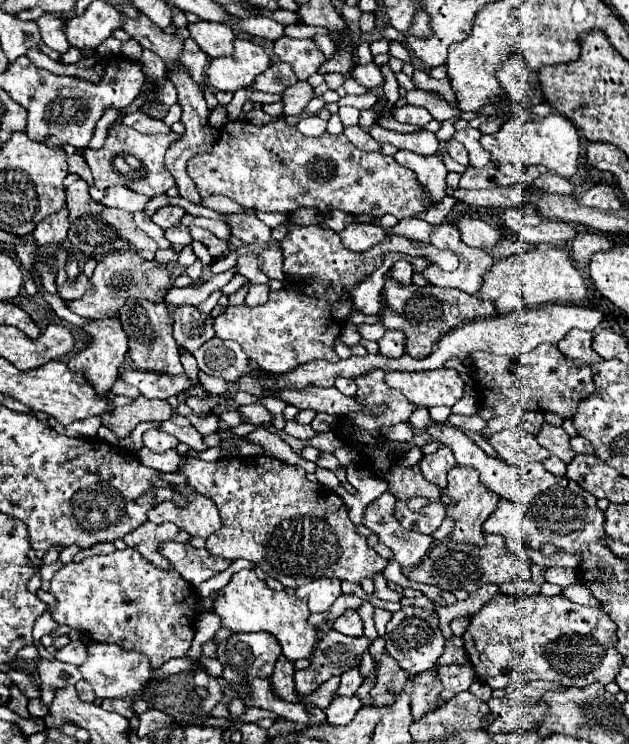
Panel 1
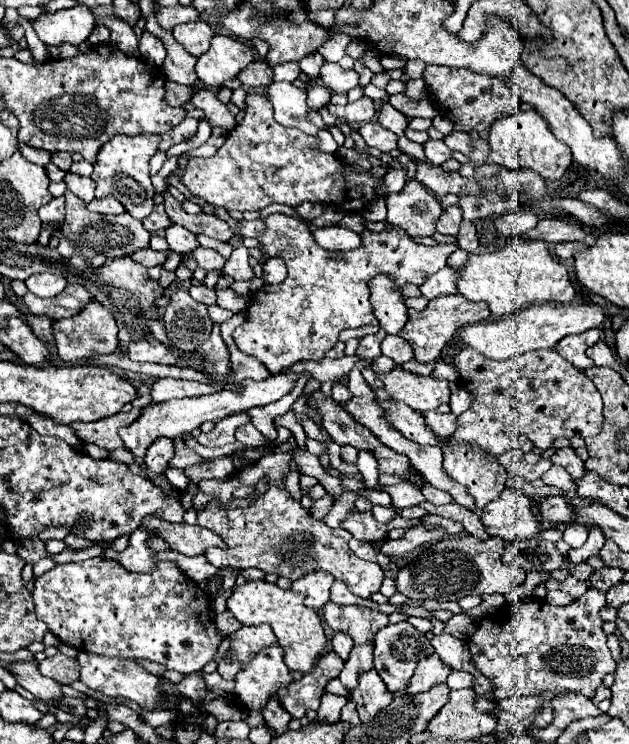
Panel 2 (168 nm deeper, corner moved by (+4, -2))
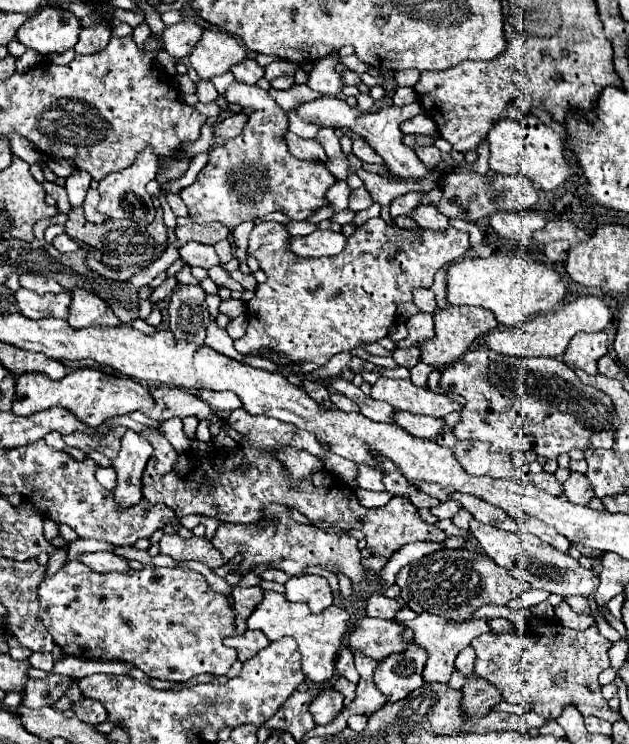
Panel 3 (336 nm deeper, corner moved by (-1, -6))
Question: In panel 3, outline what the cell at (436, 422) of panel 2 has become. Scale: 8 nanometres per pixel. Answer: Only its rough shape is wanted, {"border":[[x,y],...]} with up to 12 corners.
{"border":[[395,412],[393,422],[417,438],[437,438],[445,420]]}

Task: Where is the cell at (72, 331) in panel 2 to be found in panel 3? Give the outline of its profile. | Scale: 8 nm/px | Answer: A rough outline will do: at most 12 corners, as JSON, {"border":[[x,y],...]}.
{"border":[[95,292],[71,294],[69,326],[117,326],[121,320]]}

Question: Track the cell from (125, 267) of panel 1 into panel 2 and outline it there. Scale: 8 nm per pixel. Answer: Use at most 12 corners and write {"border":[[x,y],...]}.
{"border":[[68,284],[56,298],[28,292],[32,314],[70,318],[92,302],[84,284]]}

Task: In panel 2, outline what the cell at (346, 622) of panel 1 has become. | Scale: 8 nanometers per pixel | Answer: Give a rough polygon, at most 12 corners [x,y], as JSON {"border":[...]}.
{"border":[[334,632],[332,648],[342,660],[352,650],[348,632]]}

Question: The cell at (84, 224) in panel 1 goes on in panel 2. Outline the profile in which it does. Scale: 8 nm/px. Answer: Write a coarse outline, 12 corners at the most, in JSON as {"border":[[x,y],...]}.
{"border":[[66,190],[62,236],[76,254],[106,260],[148,248],[128,212],[104,216]]}

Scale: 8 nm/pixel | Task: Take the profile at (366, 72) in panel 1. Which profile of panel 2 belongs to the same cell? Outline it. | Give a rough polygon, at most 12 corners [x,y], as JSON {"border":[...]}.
{"border":[[324,62],[320,80],[336,94],[360,86],[356,70]]}

